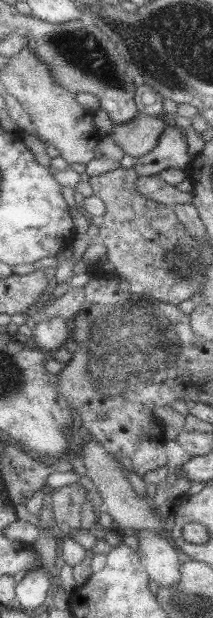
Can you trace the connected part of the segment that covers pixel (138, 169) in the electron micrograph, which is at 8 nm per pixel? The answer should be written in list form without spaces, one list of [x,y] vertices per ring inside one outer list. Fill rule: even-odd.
[[[165,125],[158,136],[157,145],[147,155],[137,157],[132,168],[137,175],[150,176],[171,168],[186,169],[189,162],[186,139],[178,128]]]

